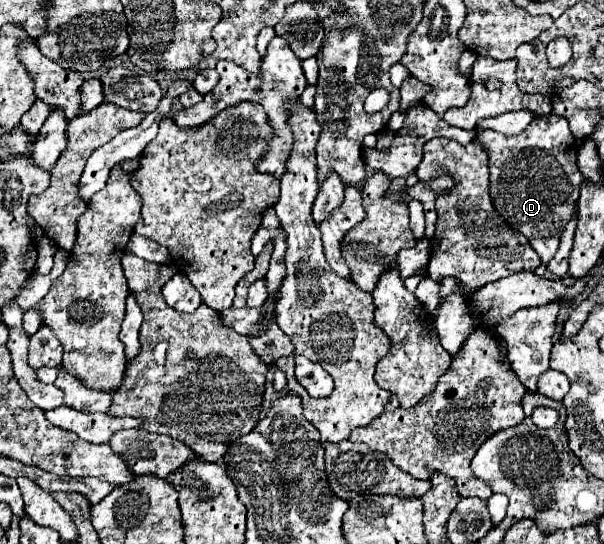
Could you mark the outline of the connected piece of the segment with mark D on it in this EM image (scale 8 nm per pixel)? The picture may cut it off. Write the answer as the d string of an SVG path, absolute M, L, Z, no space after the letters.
M547 115L533 119L529 127L513 137L497 131L481 131L477 139L489 153L491 163L491 201L507 223L519 229L547 265L559 245L565 225L575 213L581 183L585 181L577 167L577 145L567 119Z

